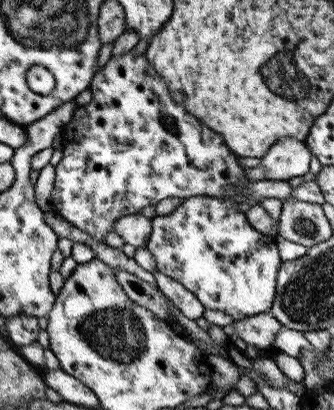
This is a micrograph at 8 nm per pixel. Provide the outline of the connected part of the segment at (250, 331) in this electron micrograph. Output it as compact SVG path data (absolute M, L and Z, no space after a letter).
M270 312L256 314L233 323L234 336L243 339L249 346L264 351L272 350L272 344L284 327Z

